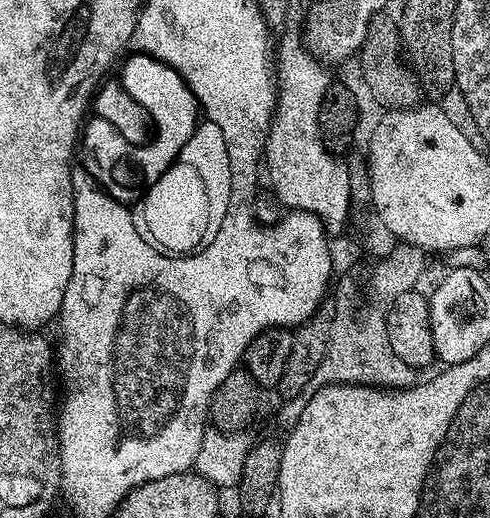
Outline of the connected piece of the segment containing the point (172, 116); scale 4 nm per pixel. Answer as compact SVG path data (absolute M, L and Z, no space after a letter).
M133 53L130 56L124 60L119 82L129 96L147 109L153 136L146 143L132 144L115 127L95 115L84 124L79 137L82 168L102 190L123 205L136 202L160 178L194 133L199 121L197 99L177 71L149 55Z

